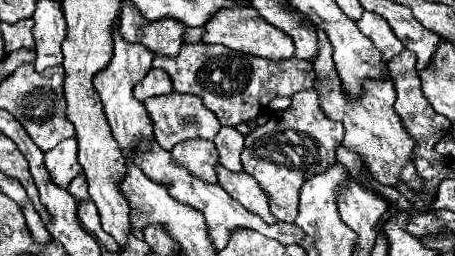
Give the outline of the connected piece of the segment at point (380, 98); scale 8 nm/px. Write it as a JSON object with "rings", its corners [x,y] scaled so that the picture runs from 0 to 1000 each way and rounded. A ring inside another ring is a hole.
{"rings":[[[673,78],[677,102],[686,102],[699,133],[699,211],[686,234],[690,281],[695,281],[695,320],[690,320],[690,352],[699,359],[703,383],[703,414],[712,430],[712,445],[725,469],[752,477],[756,484],[756,547],[752,570],[778,602],[787,602],[809,672],[835,711],[835,719],[853,719],[853,727],[870,727],[875,703],[897,711],[910,742],[927,734],[927,703],[914,680],[914,656],[905,641],[905,578],[910,578],[910,547],[892,523],[892,508],[884,500],[884,469],[879,453],[866,438],[866,391],[870,391],[870,352],[862,313],[848,305],[813,305],[813,320],[800,320],[800,367],[782,391],[765,383],[756,344],[752,344],[752,313],[747,289],[734,258],[730,234],[730,180],[725,156],[716,148],[716,125],[699,102],[690,102],[686,86]]]}

